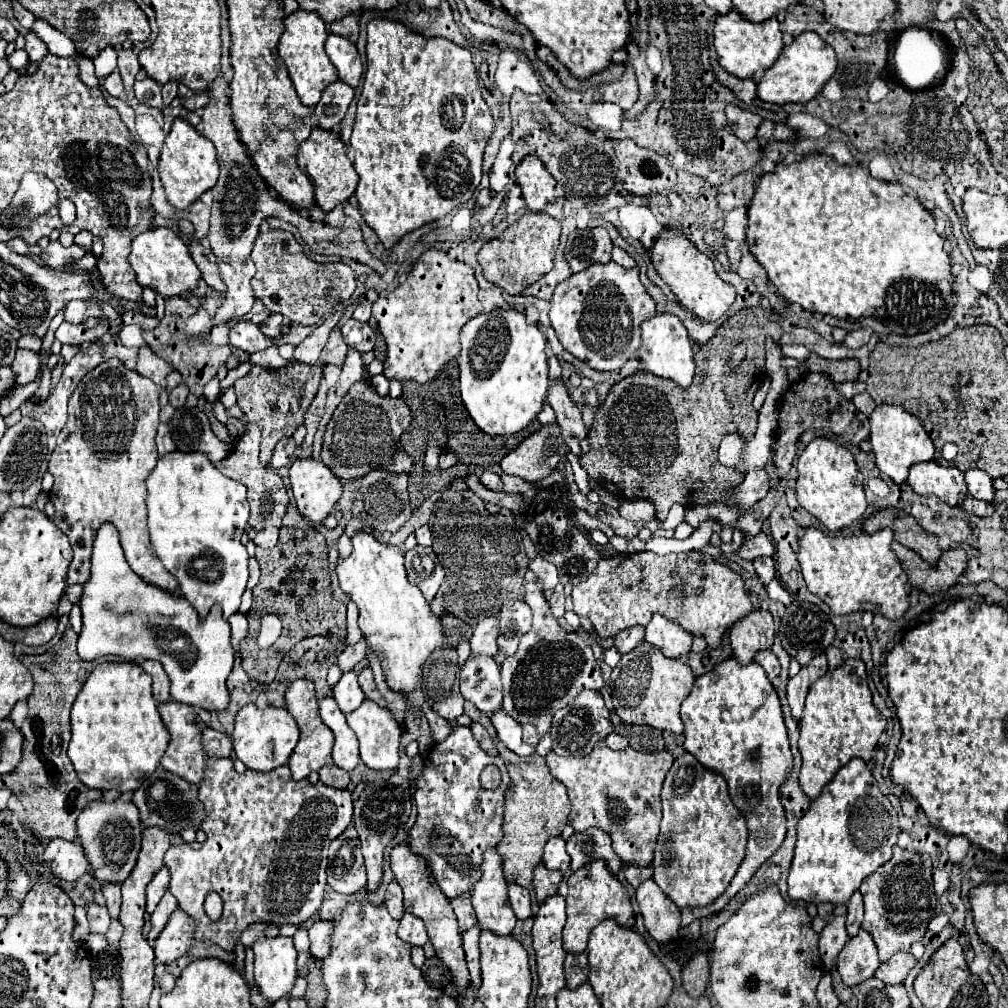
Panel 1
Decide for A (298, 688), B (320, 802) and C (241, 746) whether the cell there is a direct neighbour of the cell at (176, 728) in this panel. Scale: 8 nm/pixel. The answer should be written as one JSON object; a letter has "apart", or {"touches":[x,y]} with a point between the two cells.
{"A":"apart","B":{"touches":[202,772]},"C":"apart"}

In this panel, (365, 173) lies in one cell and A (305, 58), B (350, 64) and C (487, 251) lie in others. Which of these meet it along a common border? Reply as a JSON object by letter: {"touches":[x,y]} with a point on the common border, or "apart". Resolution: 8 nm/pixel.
{"A":"apart","B":{"touches":[363,71]},"C":"apart"}

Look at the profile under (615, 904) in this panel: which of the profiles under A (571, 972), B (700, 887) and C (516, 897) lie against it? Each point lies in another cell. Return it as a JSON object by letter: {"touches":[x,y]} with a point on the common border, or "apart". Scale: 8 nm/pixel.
{"A":{"touches":[576,952]},"B":"apart","C":"apart"}

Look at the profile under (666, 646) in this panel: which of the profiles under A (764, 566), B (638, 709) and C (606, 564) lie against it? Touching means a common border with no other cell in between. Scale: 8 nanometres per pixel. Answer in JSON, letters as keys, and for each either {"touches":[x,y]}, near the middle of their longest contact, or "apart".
{"A":"apart","B":{"touches":[660,650]},"C":{"touches":[672,621]}}

